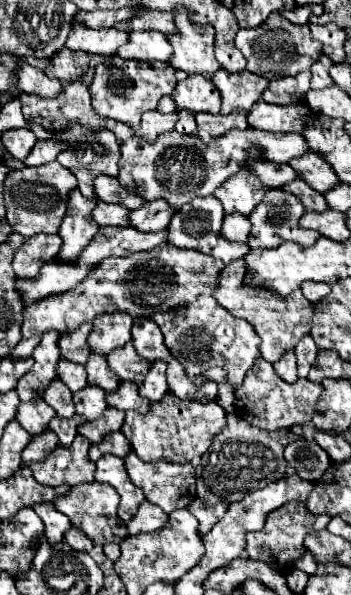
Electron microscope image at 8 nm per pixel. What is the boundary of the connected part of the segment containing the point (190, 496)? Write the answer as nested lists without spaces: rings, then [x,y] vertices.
[[[131,452],[125,458],[125,468],[127,468],[131,482],[143,490],[145,498],[151,504],[163,508],[167,514],[171,514],[177,508],[185,508],[187,504],[191,504],[191,500],[195,500],[195,468],[193,468],[193,464],[143,462],[135,456],[135,452]]]

